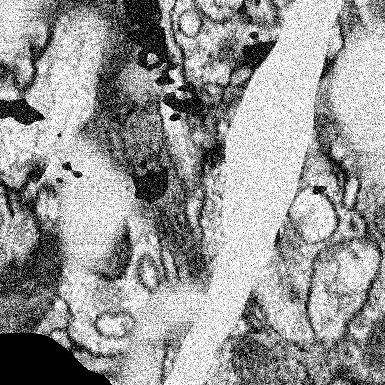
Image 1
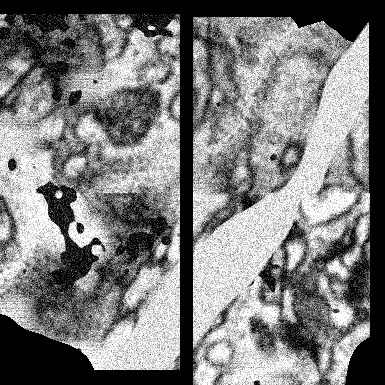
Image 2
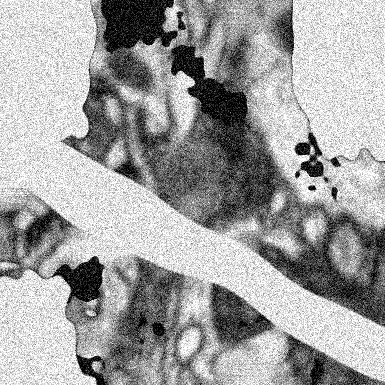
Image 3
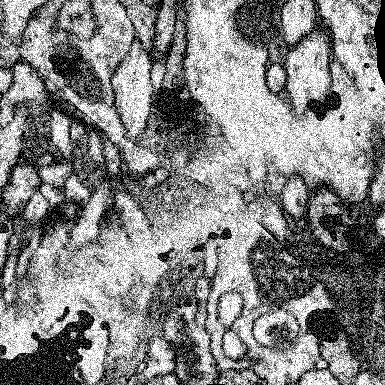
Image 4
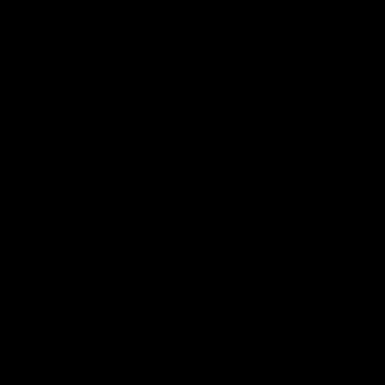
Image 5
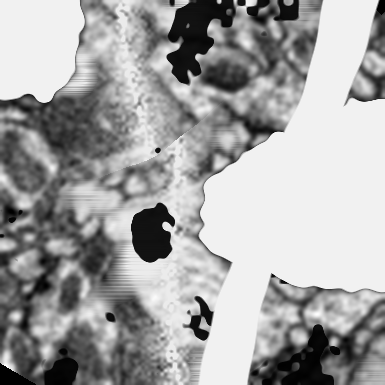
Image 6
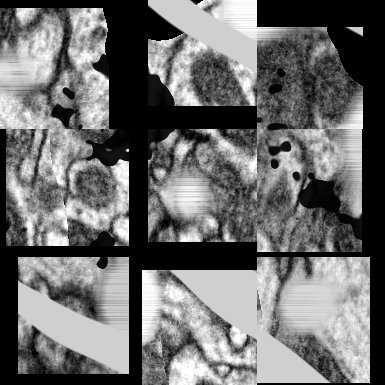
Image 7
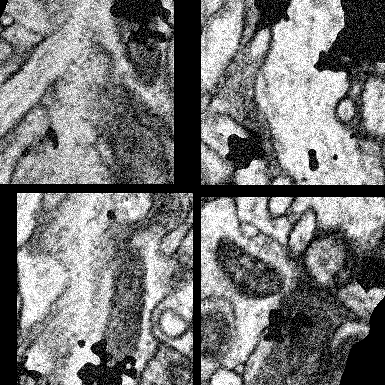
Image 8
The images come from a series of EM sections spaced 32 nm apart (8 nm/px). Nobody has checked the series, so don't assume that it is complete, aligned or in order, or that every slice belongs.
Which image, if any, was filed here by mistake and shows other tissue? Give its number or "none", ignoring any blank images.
6

